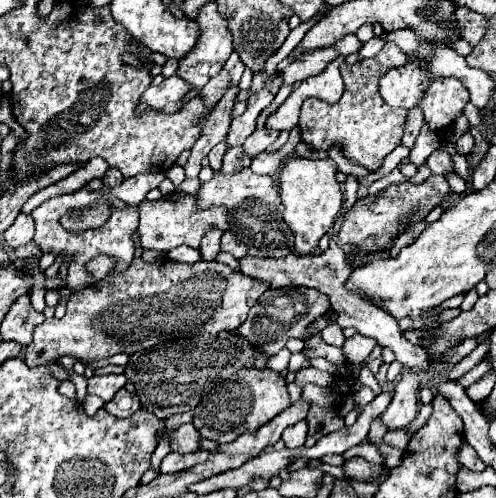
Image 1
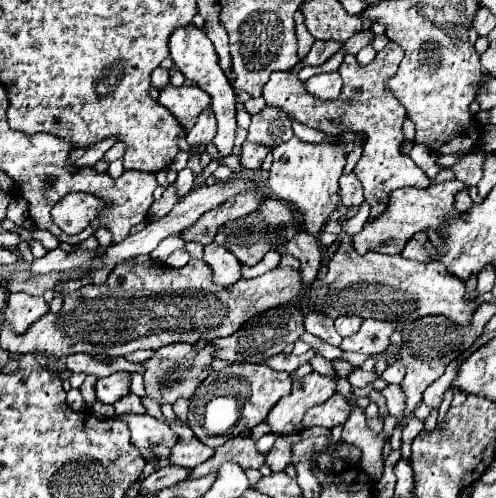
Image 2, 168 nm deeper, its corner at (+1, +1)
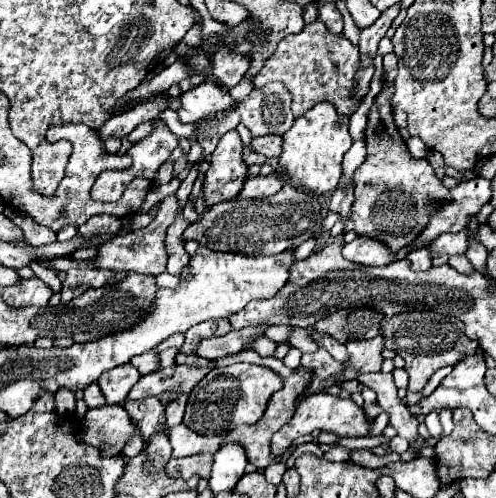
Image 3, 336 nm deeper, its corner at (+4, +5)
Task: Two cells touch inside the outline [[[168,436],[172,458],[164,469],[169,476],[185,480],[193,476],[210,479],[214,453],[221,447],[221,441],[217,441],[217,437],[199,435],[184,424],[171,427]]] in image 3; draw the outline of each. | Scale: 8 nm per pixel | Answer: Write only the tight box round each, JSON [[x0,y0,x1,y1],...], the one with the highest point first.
[[168,424,221,458],[164,454,214,480]]

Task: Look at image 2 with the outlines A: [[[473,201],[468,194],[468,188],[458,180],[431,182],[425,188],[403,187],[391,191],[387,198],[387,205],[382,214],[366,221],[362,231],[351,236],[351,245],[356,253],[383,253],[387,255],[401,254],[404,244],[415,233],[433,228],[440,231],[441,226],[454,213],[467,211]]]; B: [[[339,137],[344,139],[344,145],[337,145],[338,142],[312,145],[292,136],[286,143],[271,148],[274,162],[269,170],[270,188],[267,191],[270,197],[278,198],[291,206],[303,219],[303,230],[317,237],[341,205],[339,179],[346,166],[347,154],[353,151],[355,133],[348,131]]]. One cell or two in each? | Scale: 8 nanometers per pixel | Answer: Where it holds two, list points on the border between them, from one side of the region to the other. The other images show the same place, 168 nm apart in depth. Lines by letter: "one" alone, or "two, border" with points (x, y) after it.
A: two, border (465, 188), (462, 188), (454, 196), (453, 208), (455, 212)
B: one

